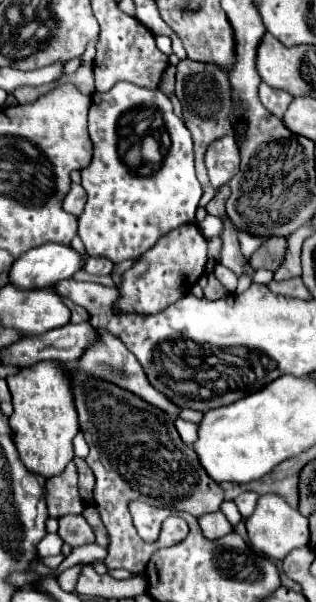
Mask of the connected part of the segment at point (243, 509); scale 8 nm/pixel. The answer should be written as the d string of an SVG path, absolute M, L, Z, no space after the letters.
M247 491L247 493L241 493L237 499L235 499L235 505L239 507L239 513L247 519L249 515L253 515L253 511L255 511L255 505L257 505L257 493L251 493L251 491Z

